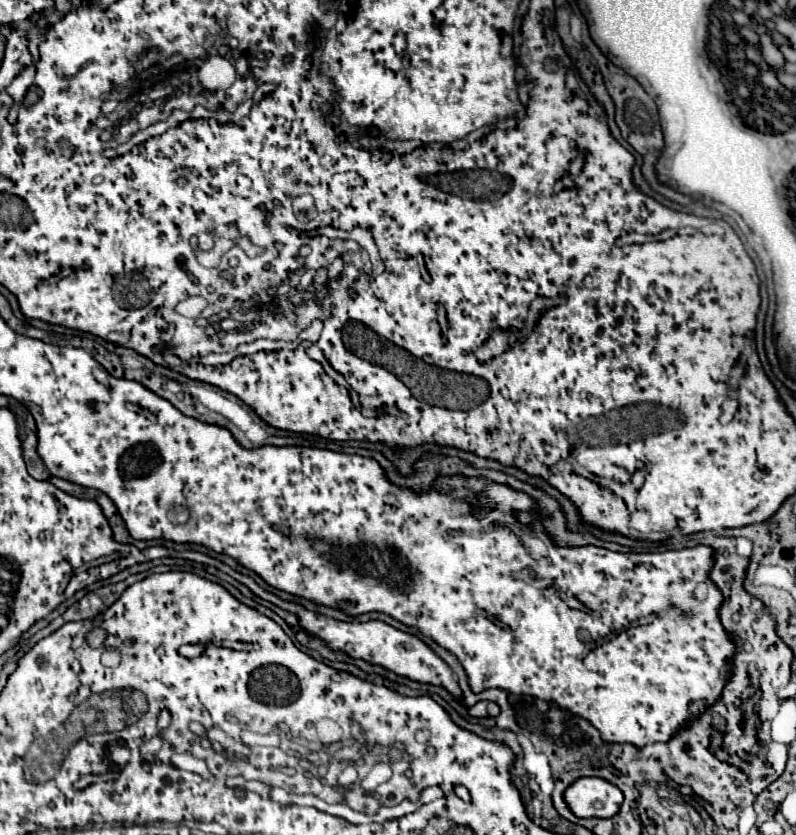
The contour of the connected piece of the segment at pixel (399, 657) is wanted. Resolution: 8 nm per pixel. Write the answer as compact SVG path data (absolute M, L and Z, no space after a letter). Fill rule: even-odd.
M184 550L178 552L178 558L182 558L189 561L194 561L203 564L204 566L212 566L218 570L228 574L229 576L247 584L247 588L251 588L257 596L261 596L262 599L270 601L283 610L293 612L299 618L299 625L304 630L309 630L309 634L321 638L323 642L327 642L327 646L331 646L333 650L343 650L347 652L351 658L363 658L371 664L379 664L379 666L385 666L387 670L393 670L395 674L399 676L407 676L409 680L415 680L415 682L427 682L427 684L435 684L435 686L443 686L447 688L457 700L461 698L461 690L459 690L459 684L455 682L453 678L453 672L451 668L423 642L419 640L417 636L413 634L407 634L403 630L397 630L381 620L369 620L369 622L341 622L341 620L335 620L335 618L329 618L329 616L323 616L319 612L313 612L305 609L299 604L291 601L285 601L278 596L265 592L251 576L243 576L239 572L233 570L228 565L214 559L207 554Z

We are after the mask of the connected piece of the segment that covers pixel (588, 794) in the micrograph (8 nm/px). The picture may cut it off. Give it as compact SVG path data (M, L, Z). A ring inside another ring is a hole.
M583 776L565 790L565 802L577 818L611 818L619 812L623 792L603 778Z

